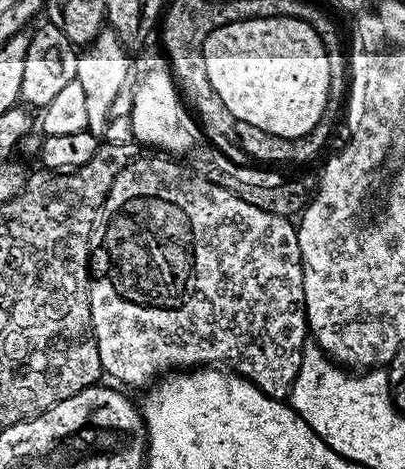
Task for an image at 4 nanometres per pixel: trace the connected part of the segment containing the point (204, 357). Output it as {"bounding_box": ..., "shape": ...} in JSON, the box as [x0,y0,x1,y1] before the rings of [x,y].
{"bounding_box":[89,155,307,399],"shape":[[[153,155],[157,157],[138,156],[129,162],[127,167],[123,167],[123,171],[119,171],[119,175],[115,179],[115,183],[111,183],[111,191],[107,195],[107,199],[101,208],[101,216],[97,222],[97,226],[93,228],[93,238],[89,244],[89,298],[91,299],[91,323],[95,331],[95,339],[99,347],[99,359],[101,360],[101,368],[106,374],[109,373],[122,386],[125,385],[145,385],[149,387],[154,384],[162,375],[168,375],[174,371],[188,371],[194,367],[224,367],[226,370],[232,371],[238,377],[246,377],[251,383],[255,383],[255,387],[259,387],[259,391],[263,391],[268,397],[278,399],[288,398],[290,391],[293,390],[295,383],[295,375],[299,375],[301,370],[301,359],[303,350],[306,348],[305,333],[307,334],[307,318],[305,315],[305,292],[303,291],[303,271],[301,270],[301,252],[299,251],[299,235],[297,234],[297,225],[289,222],[288,216],[282,215],[280,212],[272,209],[260,209],[258,205],[247,203],[243,199],[239,199],[239,195],[235,195],[231,191],[227,191],[227,187],[219,187],[215,183],[211,183],[207,179],[203,179],[194,173],[188,164],[180,165],[180,160],[170,159],[165,155]]]}

